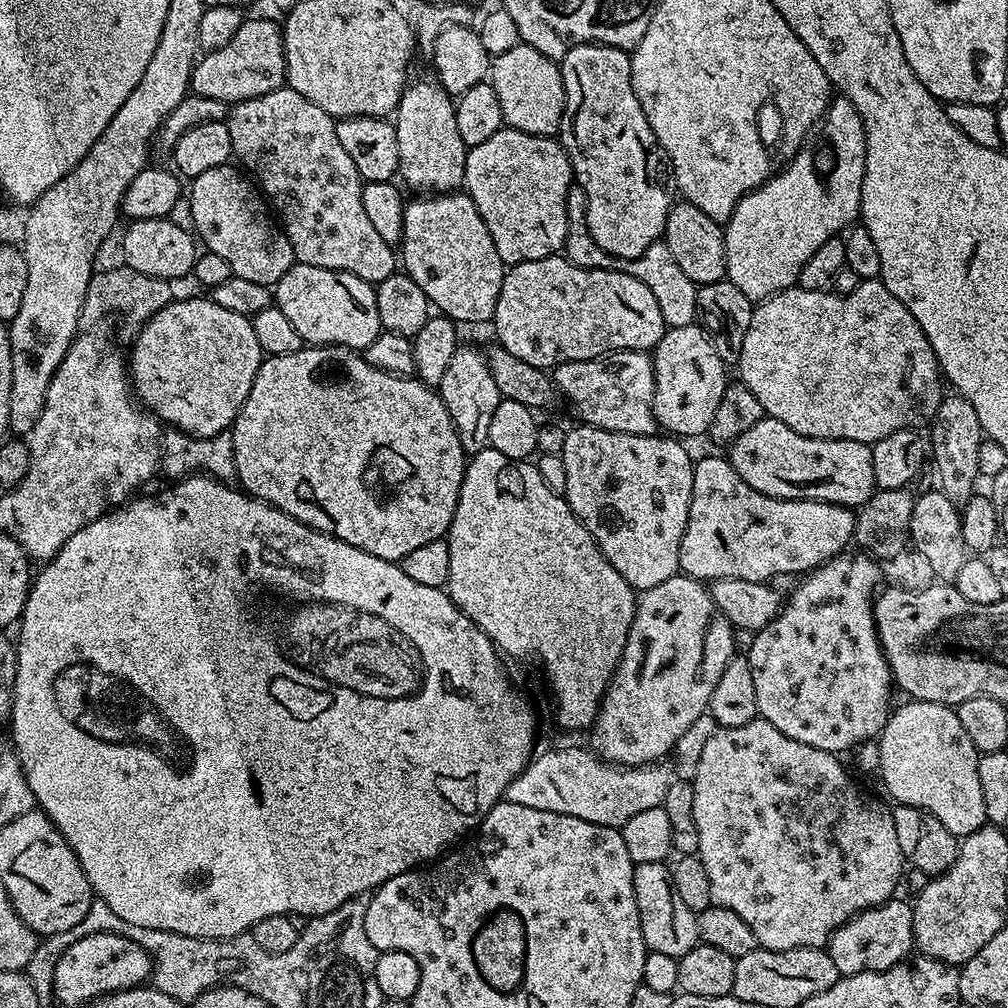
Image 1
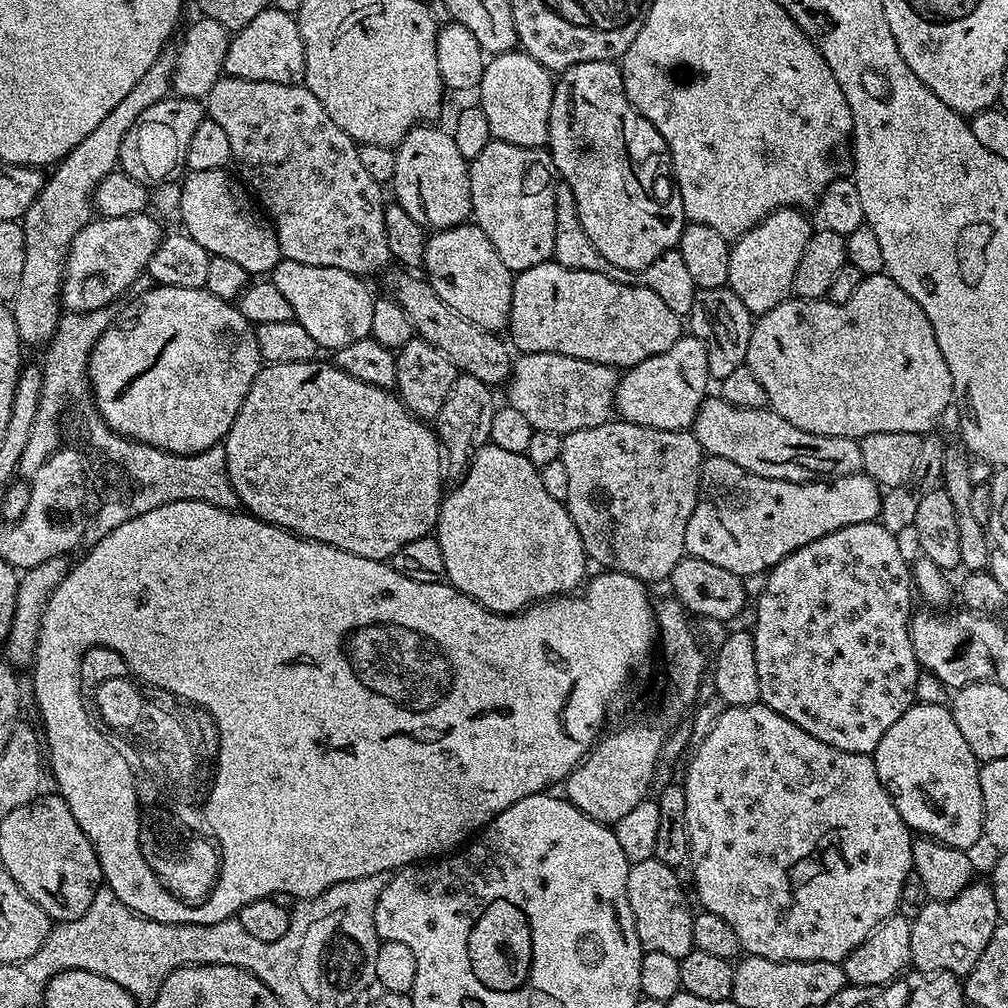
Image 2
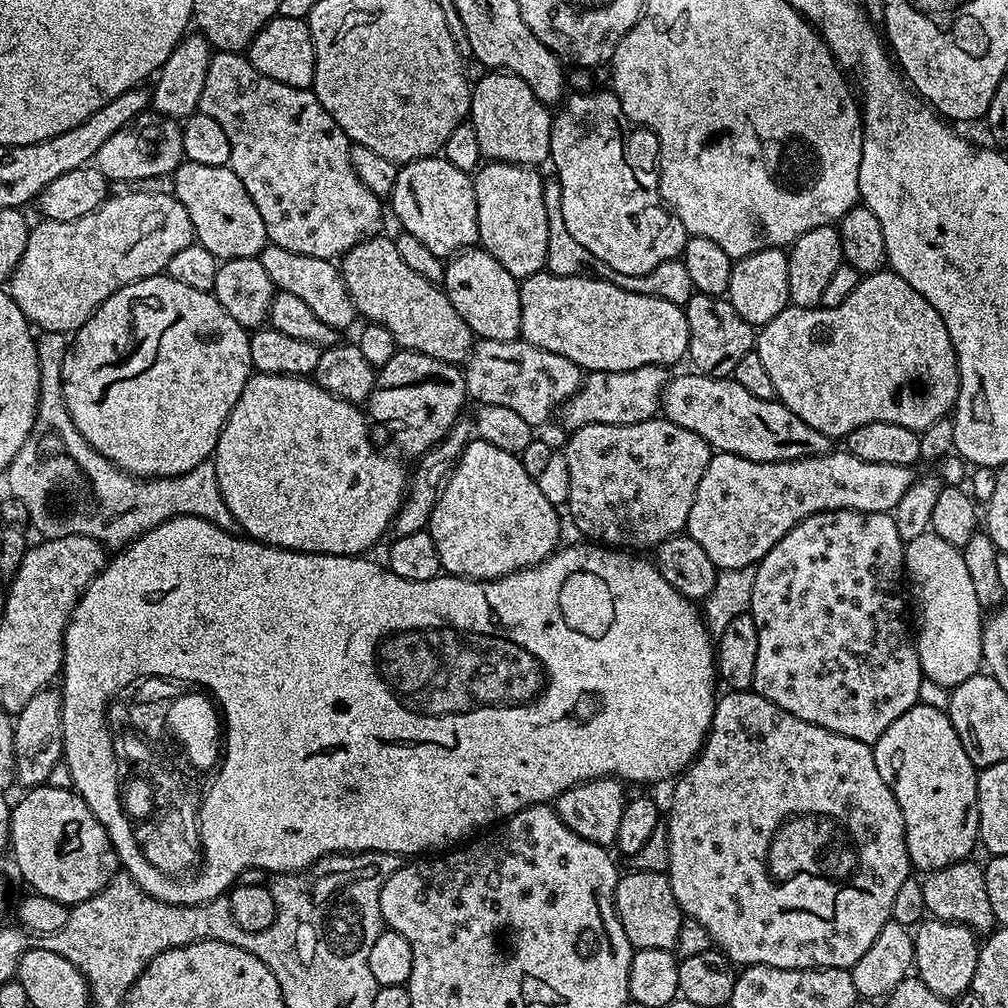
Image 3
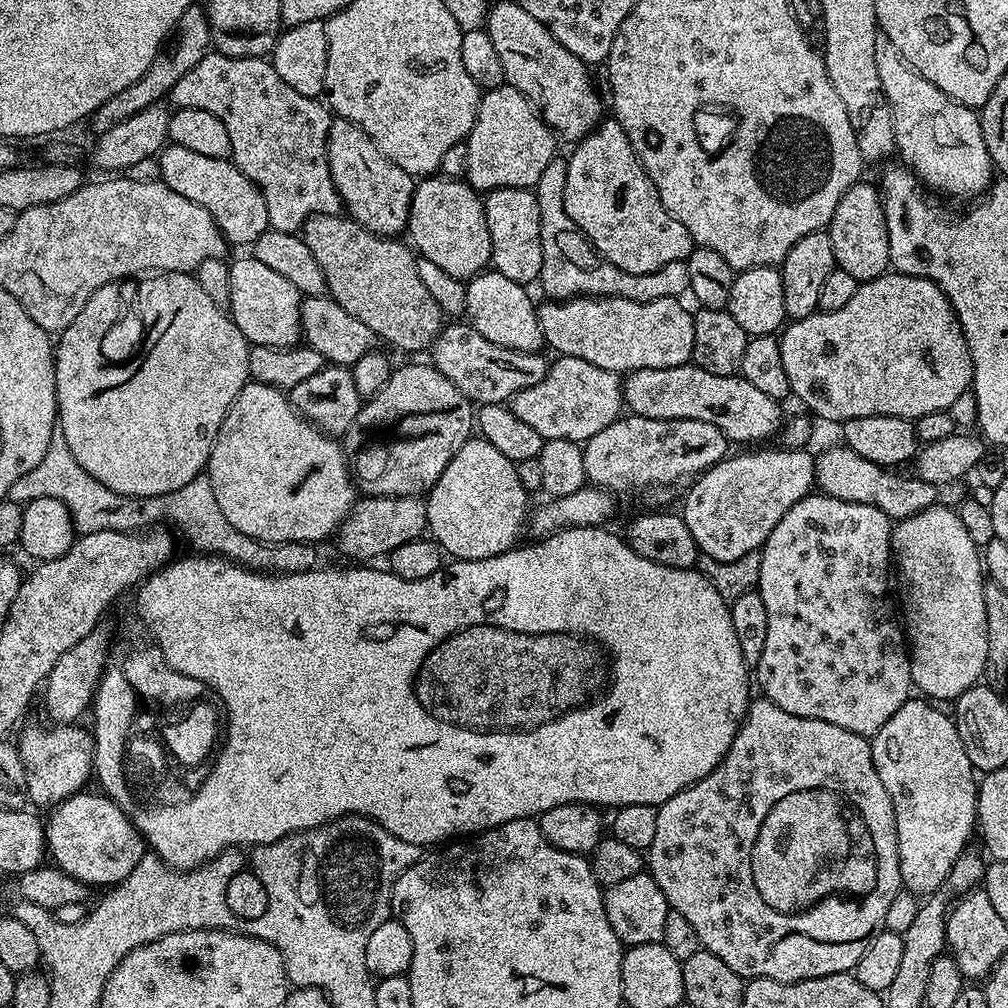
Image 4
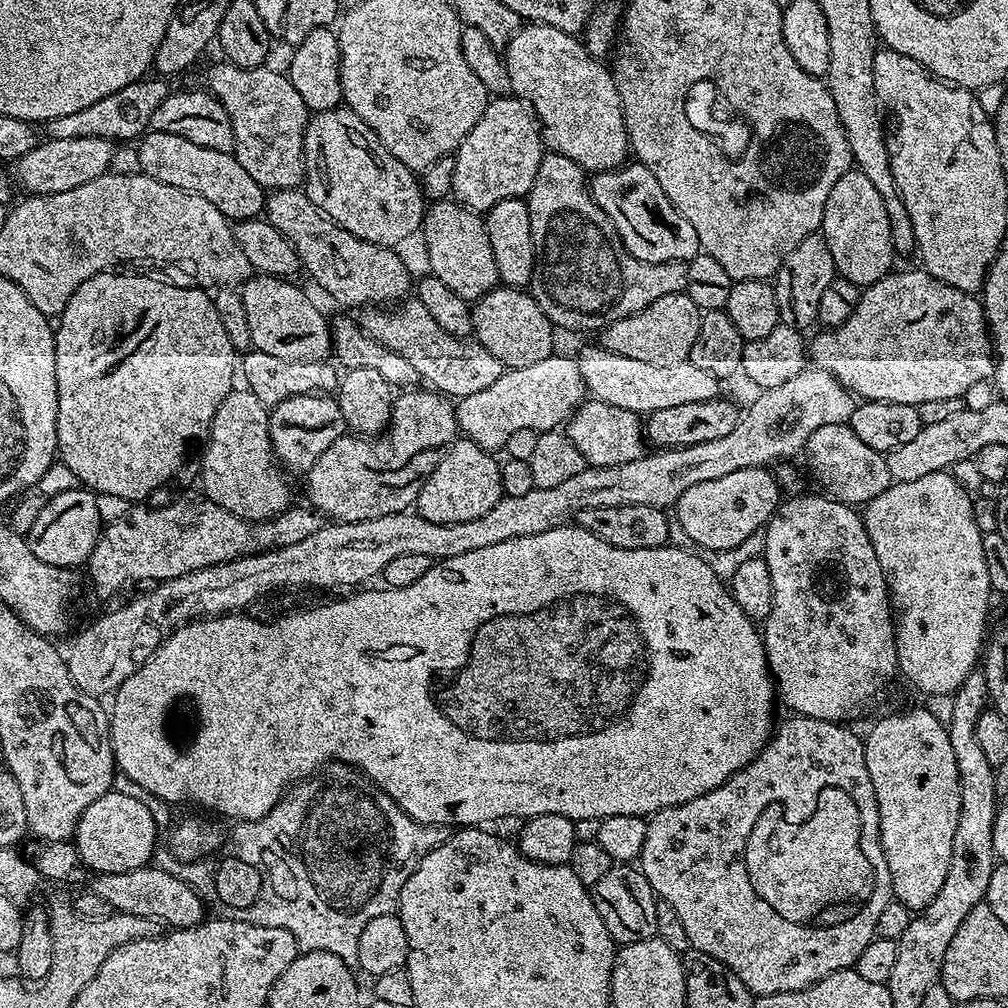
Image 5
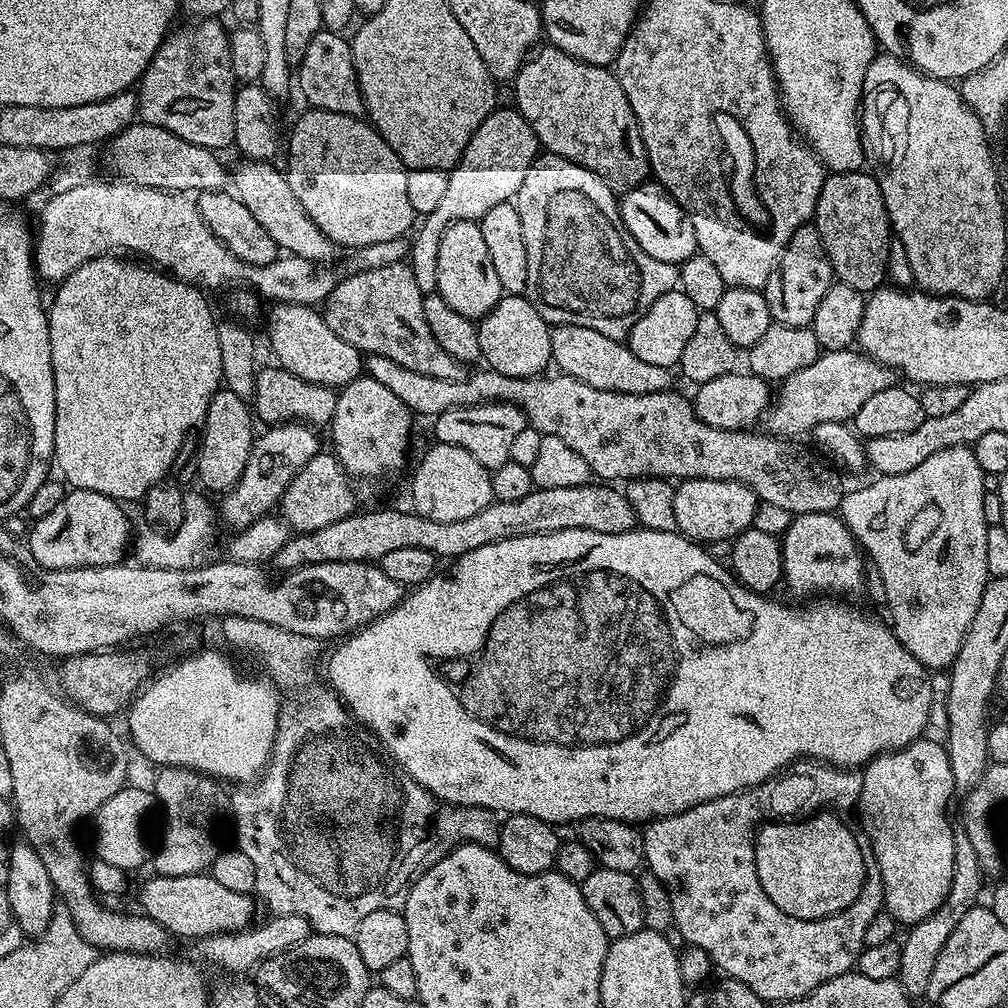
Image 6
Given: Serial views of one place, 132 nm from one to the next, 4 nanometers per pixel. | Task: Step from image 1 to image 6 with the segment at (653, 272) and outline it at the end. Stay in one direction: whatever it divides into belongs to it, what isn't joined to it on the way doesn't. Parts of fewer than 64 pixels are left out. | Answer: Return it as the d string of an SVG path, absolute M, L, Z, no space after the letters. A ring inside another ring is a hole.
M570 162L569 164L552 164L552 172L548 172L548 180L556 180L556 184L552 184L552 204L548 204L548 216L552 216L552 224L548 224L548 256L544 256L544 312L548 312L549 325L577 324L586 326L590 330L598 330L598 334L606 334L606 338L623 341L632 333L638 318L642 318L642 314L646 314L646 310L650 310L650 306L654 306L654 302L662 298L662 294L673 291L679 285L680 270L675 264L650 258L650 254L646 254L646 250L638 246L638 242L624 228L620 217L620 202L613 185L590 170L580 172L580 169L582 169L580 164Z

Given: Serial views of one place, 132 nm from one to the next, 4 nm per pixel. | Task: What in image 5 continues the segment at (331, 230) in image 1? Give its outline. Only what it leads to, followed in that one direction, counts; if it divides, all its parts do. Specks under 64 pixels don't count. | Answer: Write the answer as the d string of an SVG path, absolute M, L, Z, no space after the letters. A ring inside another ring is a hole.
M219 63L209 70L206 88L230 118L236 160L265 190L300 188L304 182L304 131L310 115L306 102L283 71L275 72L269 66L240 68ZM141 78L130 86L122 86L122 90L114 90L106 98L94 102L94 106L86 106L74 114L62 114L62 118L45 120L42 124L43 135L49 140L62 138L106 138L113 142L132 140L145 135L149 131L154 110L165 100L170 91L169 81L164 78L148 80Z

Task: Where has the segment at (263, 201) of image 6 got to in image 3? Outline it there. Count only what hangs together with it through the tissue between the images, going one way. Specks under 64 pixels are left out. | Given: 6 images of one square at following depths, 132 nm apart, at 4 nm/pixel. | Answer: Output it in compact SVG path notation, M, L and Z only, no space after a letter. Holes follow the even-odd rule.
M377 234L371 240L355 244L339 261L346 290L356 303L356 311L365 321L381 324L394 334L397 345L405 352L421 352L447 364L463 365L472 354L474 337L454 310L443 287L430 283L402 262L395 239Z

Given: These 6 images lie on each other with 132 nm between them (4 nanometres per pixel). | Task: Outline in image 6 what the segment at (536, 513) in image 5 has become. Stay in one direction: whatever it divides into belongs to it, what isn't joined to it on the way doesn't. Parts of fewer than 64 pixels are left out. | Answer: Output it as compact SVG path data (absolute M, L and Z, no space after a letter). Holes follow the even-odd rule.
M859 351L824 352L814 363L806 366L806 370L798 370L798 374L786 378L779 385L780 397L777 400L775 397L774 403L767 413L767 416L769 415L767 431L771 435L781 438L800 438L803 432L811 433L822 422L851 421L858 414L858 406L863 406L872 395L878 394L878 390L893 387L892 376L894 377L893 369Z

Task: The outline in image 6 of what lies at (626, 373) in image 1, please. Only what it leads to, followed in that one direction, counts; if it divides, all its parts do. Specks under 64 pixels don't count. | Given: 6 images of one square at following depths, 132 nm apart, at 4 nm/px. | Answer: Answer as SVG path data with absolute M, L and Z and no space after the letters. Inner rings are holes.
M407 263L382 266L378 270L354 272L337 283L336 289L329 294L322 308L325 322L342 338L342 342L350 342L361 354L381 356L398 362L406 370L418 370L418 374L426 374L430 378L446 378L447 380L463 380L466 375L465 365L459 360L450 358L438 342L434 342L434 334L430 334L430 326L426 326L424 298L418 290L418 282L414 282L414 274Z

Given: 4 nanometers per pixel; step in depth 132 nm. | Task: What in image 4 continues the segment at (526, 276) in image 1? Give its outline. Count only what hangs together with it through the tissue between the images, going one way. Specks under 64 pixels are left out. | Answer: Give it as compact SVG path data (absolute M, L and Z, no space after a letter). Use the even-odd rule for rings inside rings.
M577 296L574 300L548 300L539 305L538 311L540 314L540 325L542 326L542 334L544 335L544 343L550 349L553 348L553 353L559 354L561 356L573 356L574 358L582 358L586 362L594 362L594 366L598 366L602 370L610 370L611 372L617 374L627 374L629 372L637 372L638 370L658 370L659 368L673 368L674 366L682 366L683 364L689 363L692 358L692 351L694 350L694 322L692 321L693 313L691 311L687 312L686 309L680 305L681 301L676 298L662 298L661 300L655 300L654 302L634 302L633 300L627 300L621 296Z

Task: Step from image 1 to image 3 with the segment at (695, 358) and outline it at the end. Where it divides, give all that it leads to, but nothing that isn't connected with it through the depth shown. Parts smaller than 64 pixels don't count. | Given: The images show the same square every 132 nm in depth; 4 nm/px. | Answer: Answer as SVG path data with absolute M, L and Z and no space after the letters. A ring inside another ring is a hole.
M661 365L638 366L625 372L589 372L581 386L559 409L568 430L587 424L637 424L653 419L661 411L660 400L670 376Z

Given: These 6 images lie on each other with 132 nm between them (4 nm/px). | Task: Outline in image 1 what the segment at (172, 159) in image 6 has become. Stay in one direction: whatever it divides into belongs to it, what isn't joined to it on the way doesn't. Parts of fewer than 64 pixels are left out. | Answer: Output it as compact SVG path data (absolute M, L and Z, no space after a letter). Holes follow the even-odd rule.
M231 163L214 166L214 170L206 170L203 174L191 177L192 189L189 192L187 189L186 199L190 202L190 211L194 216L195 235L207 251L219 254L230 265L233 276L247 278L249 282L275 286L282 274L286 274L286 270L293 266L292 244L288 241L283 227L274 219L257 185L239 167L232 167Z

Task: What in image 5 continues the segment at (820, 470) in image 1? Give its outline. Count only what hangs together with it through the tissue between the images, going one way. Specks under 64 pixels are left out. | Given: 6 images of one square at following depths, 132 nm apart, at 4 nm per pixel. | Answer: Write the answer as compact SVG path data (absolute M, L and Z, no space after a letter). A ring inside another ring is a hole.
M593 346L584 348L575 357L578 370L582 370L584 387L595 399L610 406L622 406L637 414L651 414L670 410L670 406L686 406L686 402L706 402L721 395L721 381L706 370L698 370L690 361L674 362L674 366L653 366L635 358L622 358L610 350Z

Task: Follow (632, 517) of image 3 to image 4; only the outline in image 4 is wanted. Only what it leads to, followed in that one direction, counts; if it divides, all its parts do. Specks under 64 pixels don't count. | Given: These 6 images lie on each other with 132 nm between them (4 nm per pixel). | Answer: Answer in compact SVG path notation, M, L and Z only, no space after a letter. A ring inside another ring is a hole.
M631 414L621 415L606 430L598 430L594 438L583 441L582 447L585 481L613 494L668 488L679 480L707 472L730 452L730 442L712 422L659 420Z

